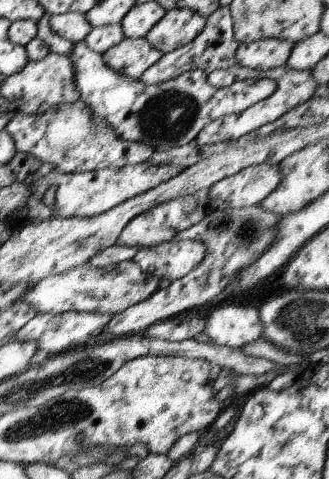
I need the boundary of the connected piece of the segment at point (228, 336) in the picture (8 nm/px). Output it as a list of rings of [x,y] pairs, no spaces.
[[[253,306],[217,307],[205,319],[201,333],[215,345],[239,348],[260,337],[261,321]]]

